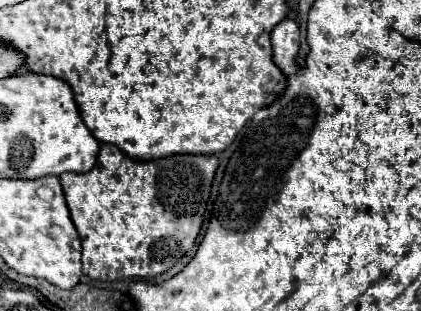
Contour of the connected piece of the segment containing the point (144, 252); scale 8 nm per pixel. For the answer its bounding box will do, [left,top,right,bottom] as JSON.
[59,143,219,281]

